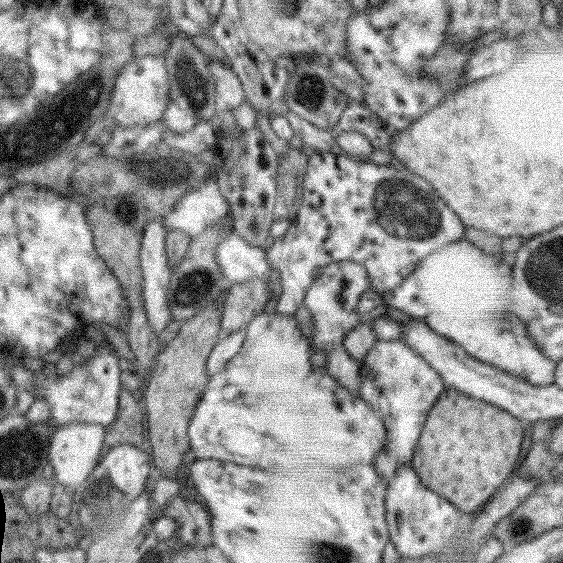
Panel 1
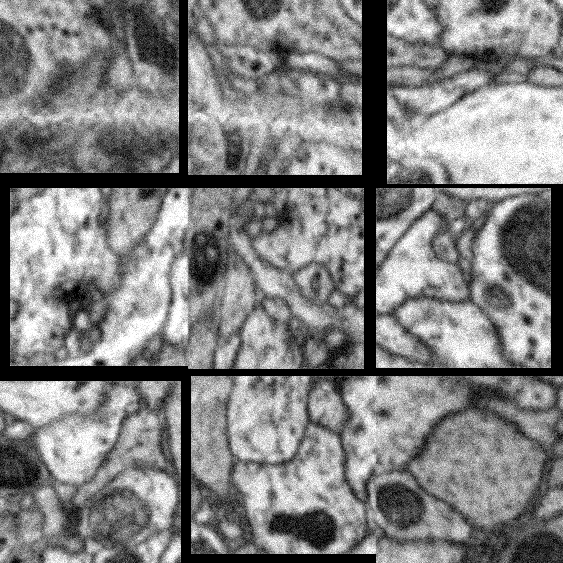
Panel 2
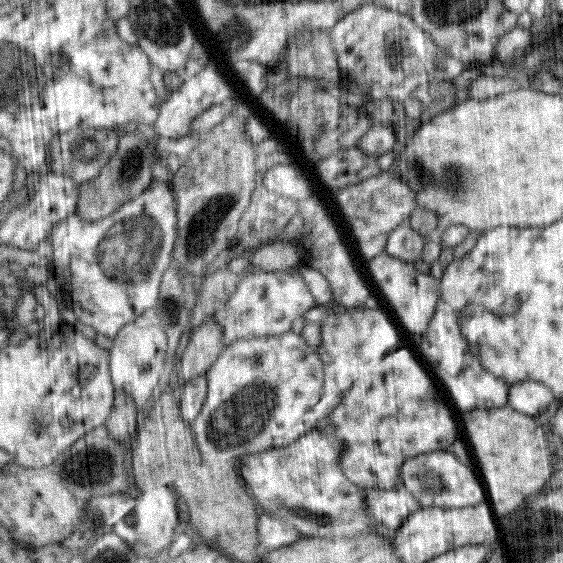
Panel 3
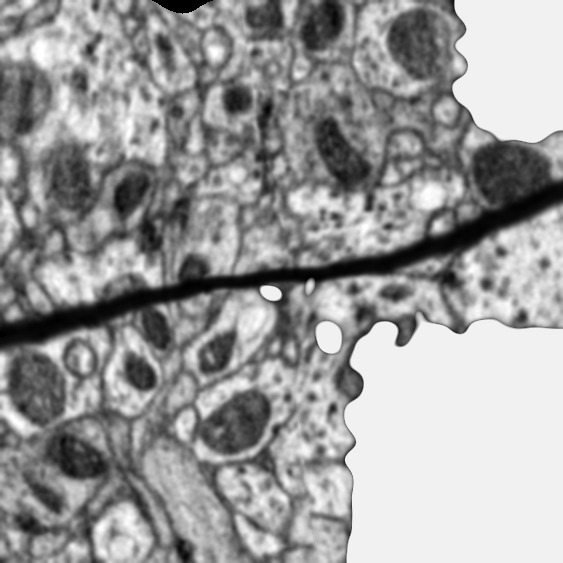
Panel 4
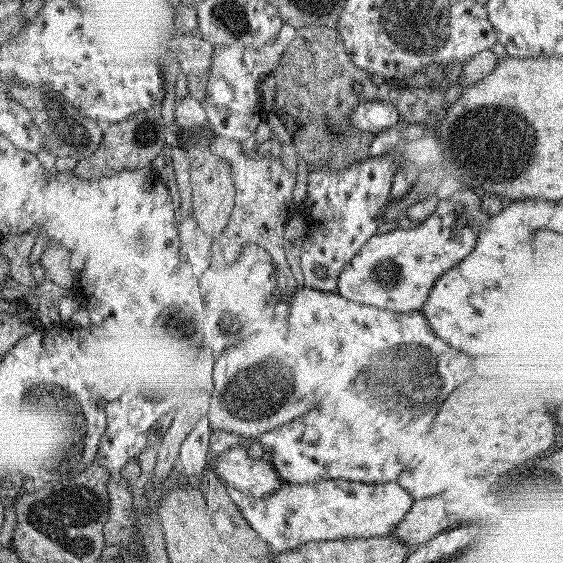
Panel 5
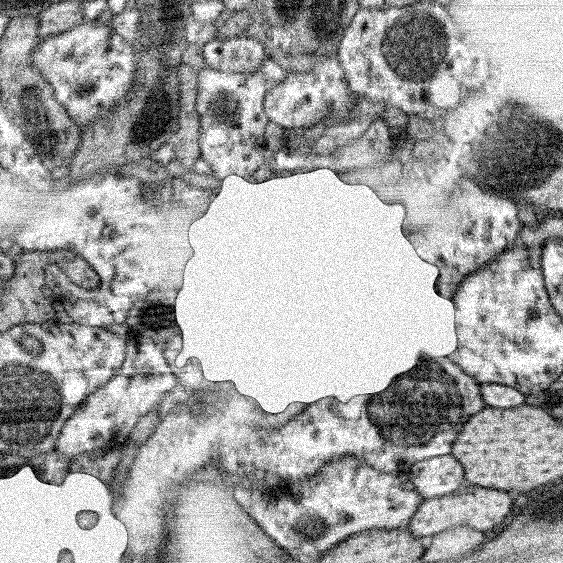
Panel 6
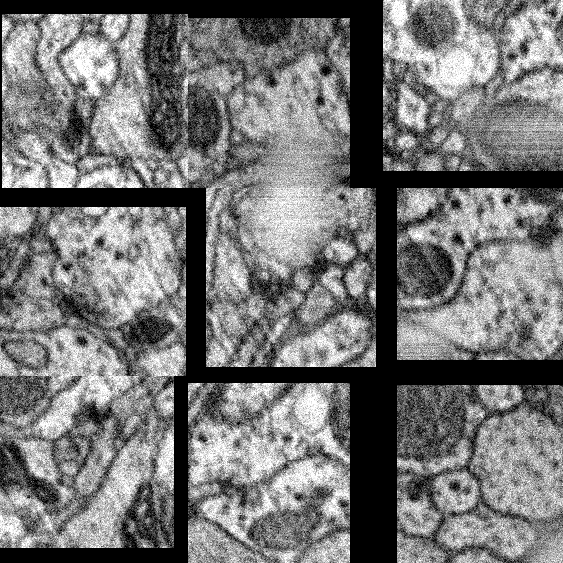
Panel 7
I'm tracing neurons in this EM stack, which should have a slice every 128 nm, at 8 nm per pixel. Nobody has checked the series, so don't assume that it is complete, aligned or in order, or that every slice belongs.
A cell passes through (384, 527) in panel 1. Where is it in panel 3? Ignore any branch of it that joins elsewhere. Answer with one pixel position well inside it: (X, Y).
(302, 482)

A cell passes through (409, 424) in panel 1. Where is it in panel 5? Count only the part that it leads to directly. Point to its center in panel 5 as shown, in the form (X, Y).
(334, 443)

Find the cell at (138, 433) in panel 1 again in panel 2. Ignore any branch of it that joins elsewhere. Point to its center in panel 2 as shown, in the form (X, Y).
(138, 449)

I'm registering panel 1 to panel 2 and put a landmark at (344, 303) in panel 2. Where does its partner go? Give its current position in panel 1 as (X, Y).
(365, 298)

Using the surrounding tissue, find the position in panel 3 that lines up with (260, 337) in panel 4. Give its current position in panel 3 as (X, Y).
(281, 318)

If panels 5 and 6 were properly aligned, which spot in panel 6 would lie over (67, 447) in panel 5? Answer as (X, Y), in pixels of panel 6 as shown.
(38, 426)

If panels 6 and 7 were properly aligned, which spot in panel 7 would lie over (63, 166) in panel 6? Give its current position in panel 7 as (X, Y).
(76, 158)

